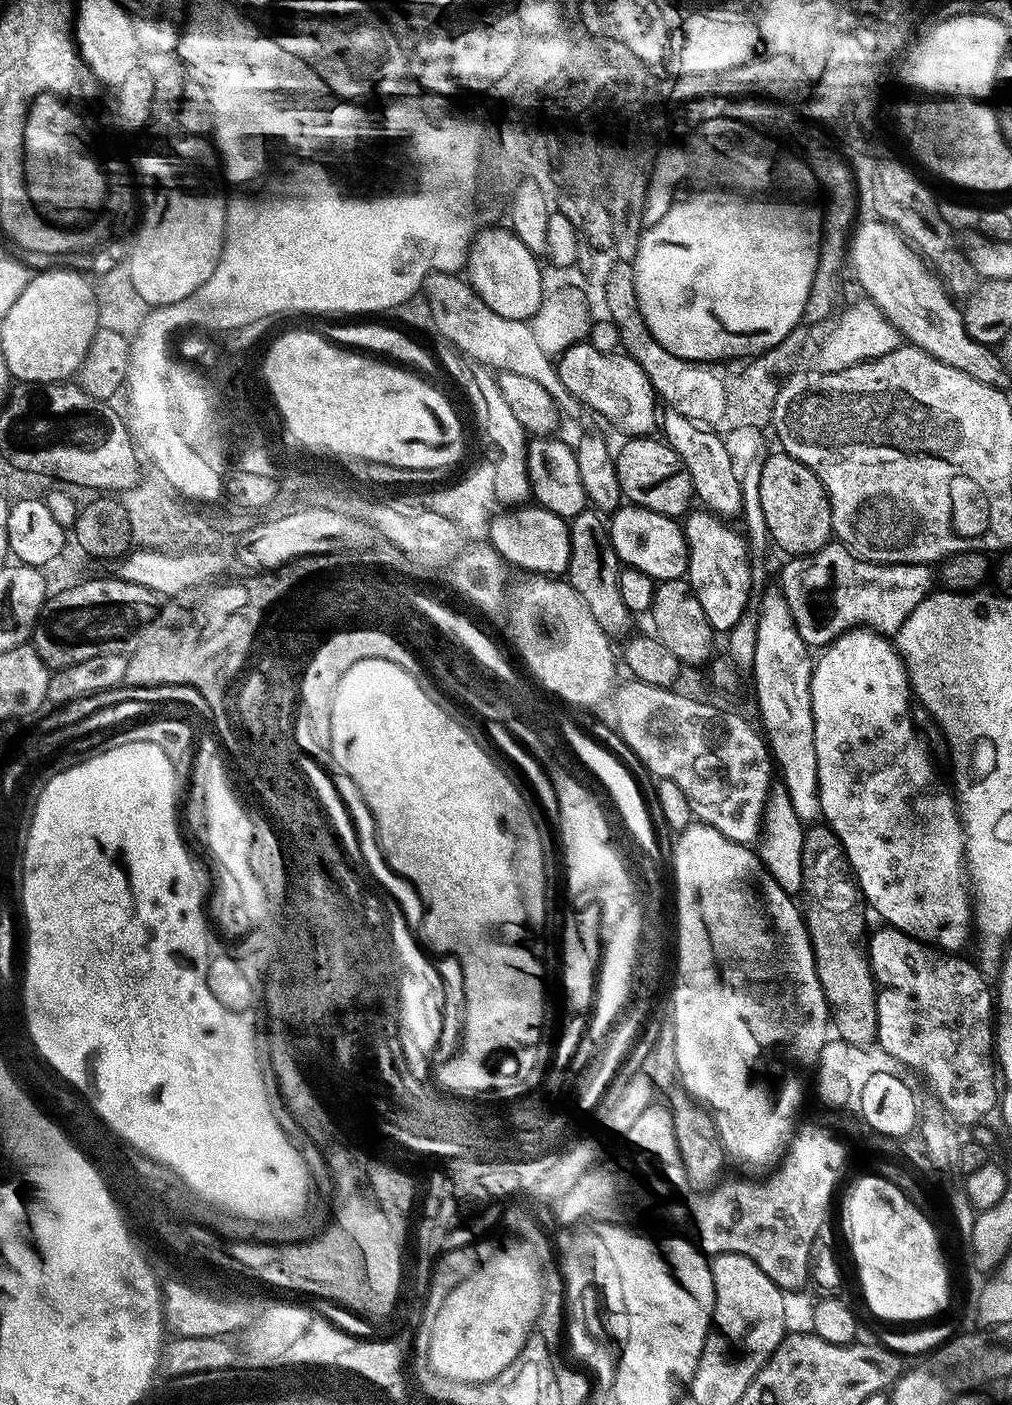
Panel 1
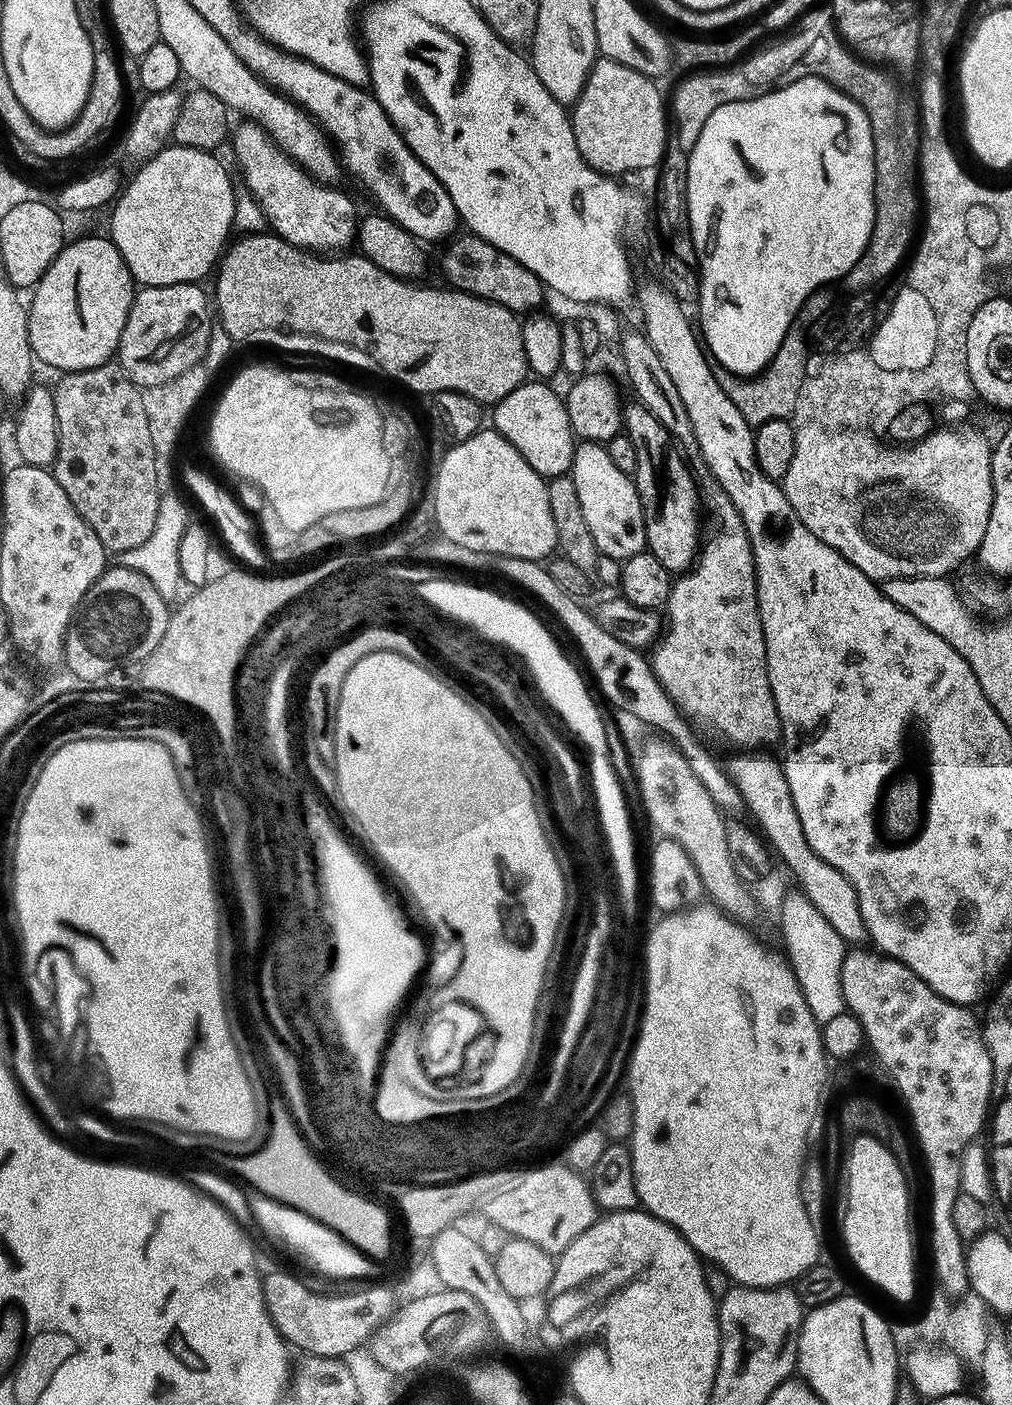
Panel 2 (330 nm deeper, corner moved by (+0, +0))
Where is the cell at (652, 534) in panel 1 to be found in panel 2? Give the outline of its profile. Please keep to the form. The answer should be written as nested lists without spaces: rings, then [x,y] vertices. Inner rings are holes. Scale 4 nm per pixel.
[[[594,440],[577,443],[572,450],[570,475],[578,490],[578,502],[582,502],[586,526],[590,526],[590,534],[594,534],[600,555],[623,562],[645,551],[644,511],[638,498],[635,479],[610,462],[607,447]]]

